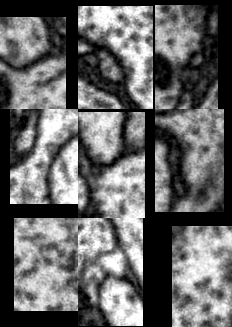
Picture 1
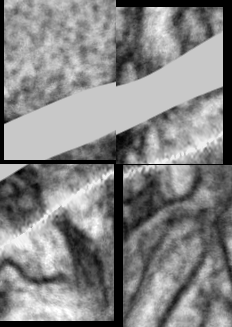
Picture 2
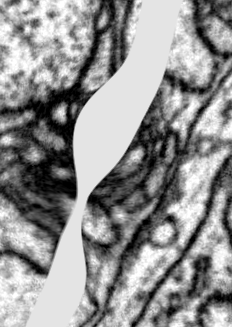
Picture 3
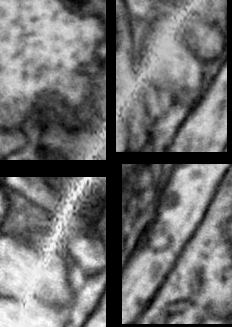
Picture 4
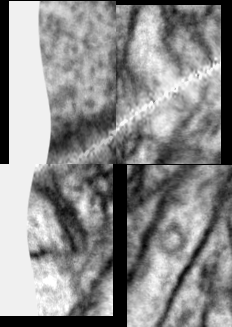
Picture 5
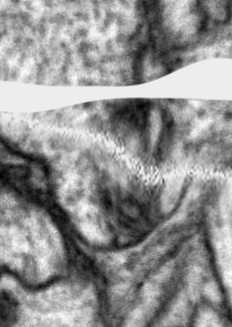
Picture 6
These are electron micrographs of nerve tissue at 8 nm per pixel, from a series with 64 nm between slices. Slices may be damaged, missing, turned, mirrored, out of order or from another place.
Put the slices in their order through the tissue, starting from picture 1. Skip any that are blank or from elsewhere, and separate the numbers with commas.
1, 6, 2, 5, 3, 4

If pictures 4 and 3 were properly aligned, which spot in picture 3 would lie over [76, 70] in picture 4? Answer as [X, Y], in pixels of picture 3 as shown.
[70, 45]

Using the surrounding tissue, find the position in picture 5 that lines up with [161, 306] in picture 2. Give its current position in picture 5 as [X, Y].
[167, 285]

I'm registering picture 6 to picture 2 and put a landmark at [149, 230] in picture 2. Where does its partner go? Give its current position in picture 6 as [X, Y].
[139, 251]

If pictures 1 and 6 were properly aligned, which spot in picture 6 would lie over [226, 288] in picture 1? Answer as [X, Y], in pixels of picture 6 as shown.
[127, 55]

